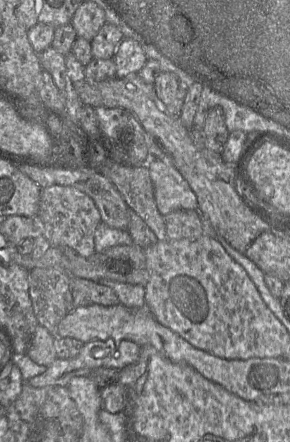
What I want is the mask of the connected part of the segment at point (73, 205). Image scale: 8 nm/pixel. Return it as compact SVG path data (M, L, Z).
M59 184L42 188L38 215L44 224L44 236L53 247L70 247L83 257L95 251L95 231L102 222L94 200L81 190Z

